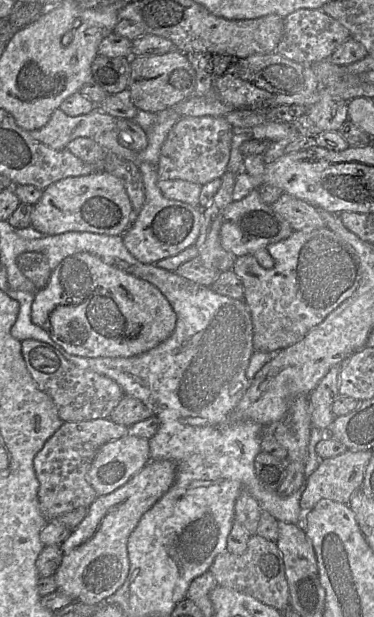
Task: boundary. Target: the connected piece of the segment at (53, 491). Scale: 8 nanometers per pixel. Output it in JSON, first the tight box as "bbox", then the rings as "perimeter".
{"bbox":[33,418,128,521],"perimeter":[[[109,418],[64,422],[36,454],[33,467],[39,482],[40,509],[48,521],[65,512],[88,506],[98,497],[87,481],[87,472],[98,449],[113,440],[128,435],[128,427]]]}

